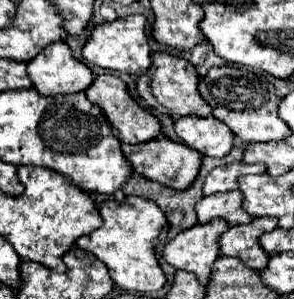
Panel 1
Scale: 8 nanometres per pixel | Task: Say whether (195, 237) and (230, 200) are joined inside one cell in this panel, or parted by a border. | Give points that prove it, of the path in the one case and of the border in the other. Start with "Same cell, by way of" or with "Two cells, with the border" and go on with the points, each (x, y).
Two cells, with the border (198, 224), (209, 223), (209, 221), (212, 221), (213, 219), (221, 218), (225, 219), (225, 221), (227, 221), (227, 223), (229, 223), (230, 226)

